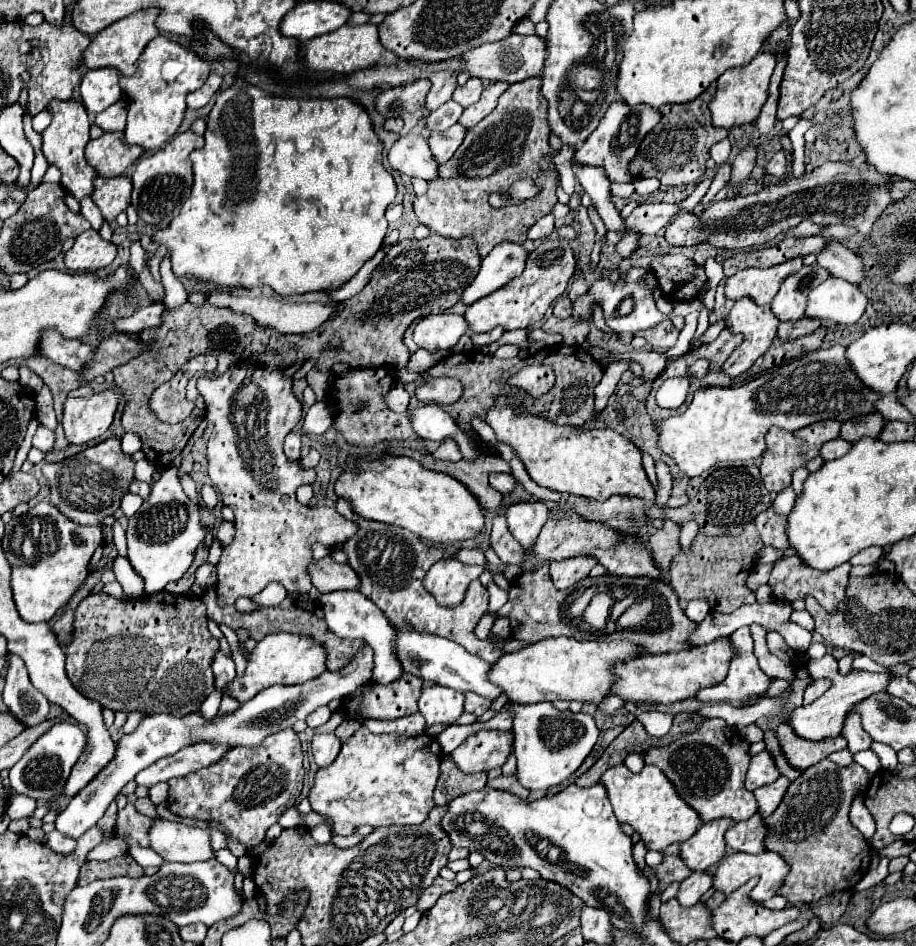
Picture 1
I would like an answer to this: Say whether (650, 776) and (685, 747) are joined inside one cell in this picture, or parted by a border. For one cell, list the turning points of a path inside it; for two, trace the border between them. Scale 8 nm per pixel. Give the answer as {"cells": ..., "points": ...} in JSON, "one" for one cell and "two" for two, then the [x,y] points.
{"cells":"two","points":[[646,765],[654,765],[660,768],[664,772],[665,777],[674,784],[680,798],[684,800]]}

